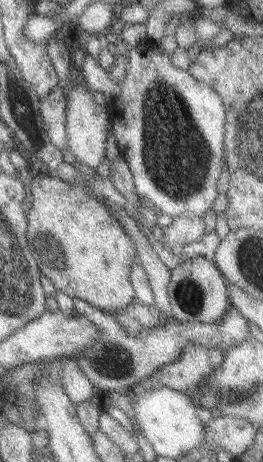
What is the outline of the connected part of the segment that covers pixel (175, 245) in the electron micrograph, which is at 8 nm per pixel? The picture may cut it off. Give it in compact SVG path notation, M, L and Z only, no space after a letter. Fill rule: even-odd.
M175 216L170 225L162 229L160 242L169 254L178 255L184 244L195 242L204 233L203 218L188 218Z

